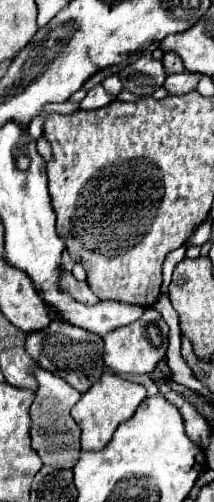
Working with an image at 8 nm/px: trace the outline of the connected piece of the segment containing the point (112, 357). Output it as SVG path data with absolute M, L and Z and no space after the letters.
M146 309L144 317L140 321L134 321L132 325L118 327L104 335L104 363L120 373L152 373L156 365L166 357L168 349L168 325L160 319L160 315L154 309Z

